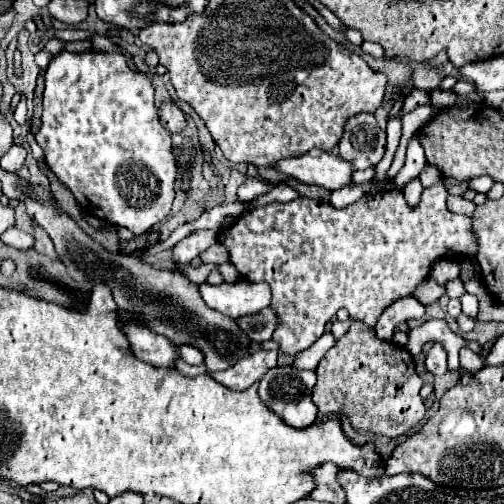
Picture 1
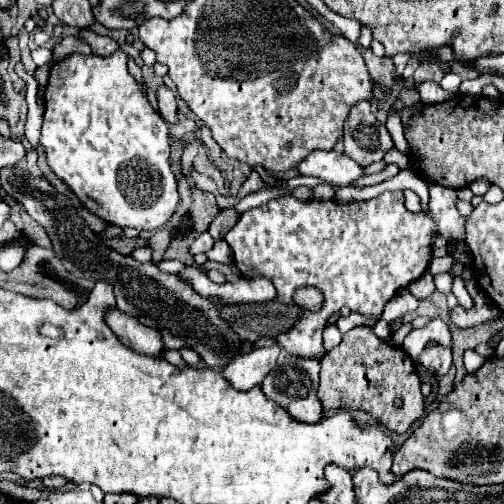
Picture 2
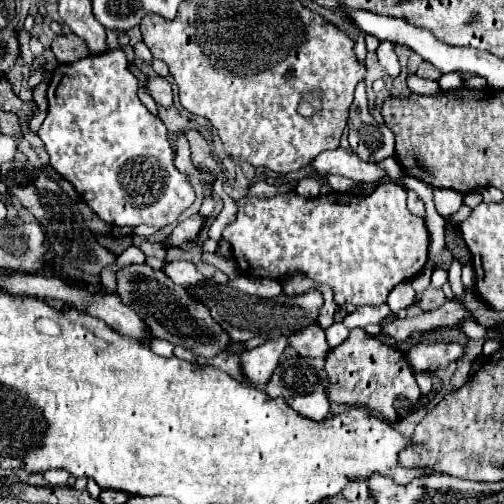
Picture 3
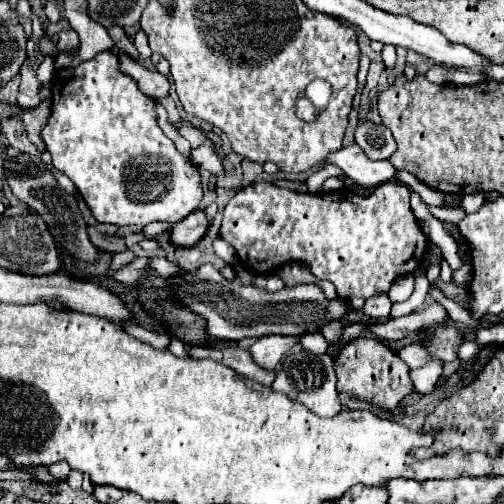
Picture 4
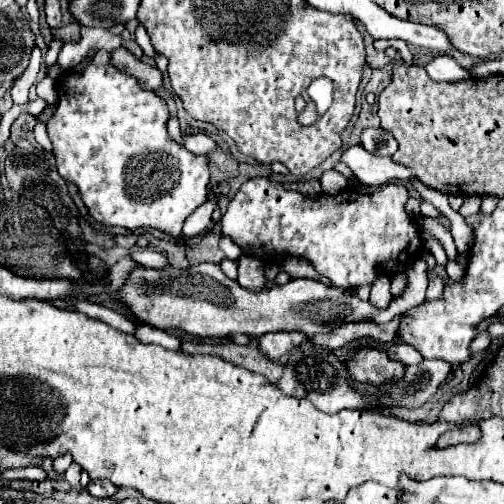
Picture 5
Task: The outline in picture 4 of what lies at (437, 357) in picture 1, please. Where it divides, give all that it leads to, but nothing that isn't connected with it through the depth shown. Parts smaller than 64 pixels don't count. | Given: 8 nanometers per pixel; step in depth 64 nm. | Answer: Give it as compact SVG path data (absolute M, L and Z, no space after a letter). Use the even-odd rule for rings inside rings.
M478 340L464 342L464 344L460 346L460 350L458 350L460 360L468 360L468 358L472 358L472 356L474 356L474 354L478 354L482 348L484 348L484 344L482 344L482 342L478 342ZM408 344L408 346L402 346L400 350L394 350L394 352L408 364L408 368L420 368L430 358L430 354L426 352L426 348L422 344Z

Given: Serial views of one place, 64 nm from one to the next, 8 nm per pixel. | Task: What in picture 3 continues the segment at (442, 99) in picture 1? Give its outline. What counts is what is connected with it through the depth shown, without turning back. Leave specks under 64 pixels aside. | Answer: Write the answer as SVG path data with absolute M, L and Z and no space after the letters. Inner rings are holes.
M415 73L407 76L406 83L409 89L416 94L431 96L440 91L437 81L419 78Z

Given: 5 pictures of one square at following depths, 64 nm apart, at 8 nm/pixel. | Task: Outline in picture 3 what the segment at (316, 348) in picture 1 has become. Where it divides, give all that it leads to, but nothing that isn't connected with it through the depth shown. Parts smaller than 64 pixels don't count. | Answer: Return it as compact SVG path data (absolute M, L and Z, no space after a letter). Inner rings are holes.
M336 322L334 326L330 326L330 328L326 330L326 338L330 340L330 346L332 346L332 348L340 346L340 344L348 338L348 334L350 334L350 328L346 328L346 326L340 324L340 322Z

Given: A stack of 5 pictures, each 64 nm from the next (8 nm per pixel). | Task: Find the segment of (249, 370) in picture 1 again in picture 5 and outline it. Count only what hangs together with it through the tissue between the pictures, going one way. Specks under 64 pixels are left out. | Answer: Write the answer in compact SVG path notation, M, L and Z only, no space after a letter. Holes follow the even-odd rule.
M270 332L260 338L260 350L270 360L280 360L292 348L308 340L302 332Z

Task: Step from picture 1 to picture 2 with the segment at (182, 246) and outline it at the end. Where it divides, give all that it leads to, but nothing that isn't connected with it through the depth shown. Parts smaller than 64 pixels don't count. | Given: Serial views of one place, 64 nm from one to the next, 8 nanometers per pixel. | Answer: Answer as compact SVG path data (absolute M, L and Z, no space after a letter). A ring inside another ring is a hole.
M206 231L193 241L189 248L189 254L195 256L198 253L206 253L213 247L214 242L209 232Z

